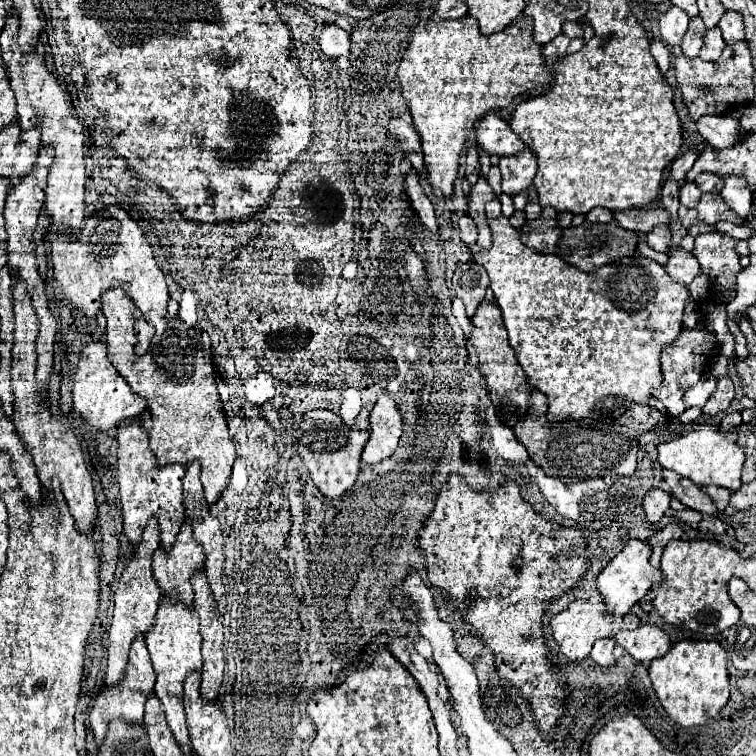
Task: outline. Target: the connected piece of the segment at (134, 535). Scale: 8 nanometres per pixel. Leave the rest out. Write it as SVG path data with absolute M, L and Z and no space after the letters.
M132 423L118 431L118 487L122 501L122 519L124 533L128 541L136 547L142 539L142 531L150 517L158 519L162 549L170 549L176 541L180 525L184 523L184 505L182 505L182 479L184 465L166 465L160 467L148 449L148 433Z

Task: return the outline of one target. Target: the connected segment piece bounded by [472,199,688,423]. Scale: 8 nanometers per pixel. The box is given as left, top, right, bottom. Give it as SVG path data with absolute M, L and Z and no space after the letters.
M498 199L486 205L486 215L492 227L492 247L474 253L472 261L488 271L510 345L516 351L530 387L548 395L548 421L592 419L594 409L596 419L618 417L630 403L646 405L652 389L662 385L662 349L674 343L684 329L682 313L688 301L688 289L674 283L664 267L642 255L610 263L596 273L584 273L556 255L540 255L522 245L518 231L502 217Z

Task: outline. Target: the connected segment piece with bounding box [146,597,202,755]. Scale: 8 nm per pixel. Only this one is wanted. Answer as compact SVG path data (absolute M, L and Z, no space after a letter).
M162 597L158 613L156 613L156 623L152 631L146 633L146 647L150 651L150 659L154 665L156 673L156 687L154 693L164 705L166 721L168 727L174 733L174 739L182 747L186 755L192 753L190 737L188 737L188 727L186 727L186 715L184 715L184 701L182 701L182 687L184 679L188 673L200 671L202 669L202 655L200 655L200 623L198 623L198 613L194 609L188 609L184 603L174 603L166 597Z

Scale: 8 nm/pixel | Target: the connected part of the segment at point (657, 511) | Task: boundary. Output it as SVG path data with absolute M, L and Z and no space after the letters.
M650 489L642 499L642 507L646 511L648 521L656 523L656 521L660 521L660 517L670 507L670 495L666 491L662 491L662 489Z

